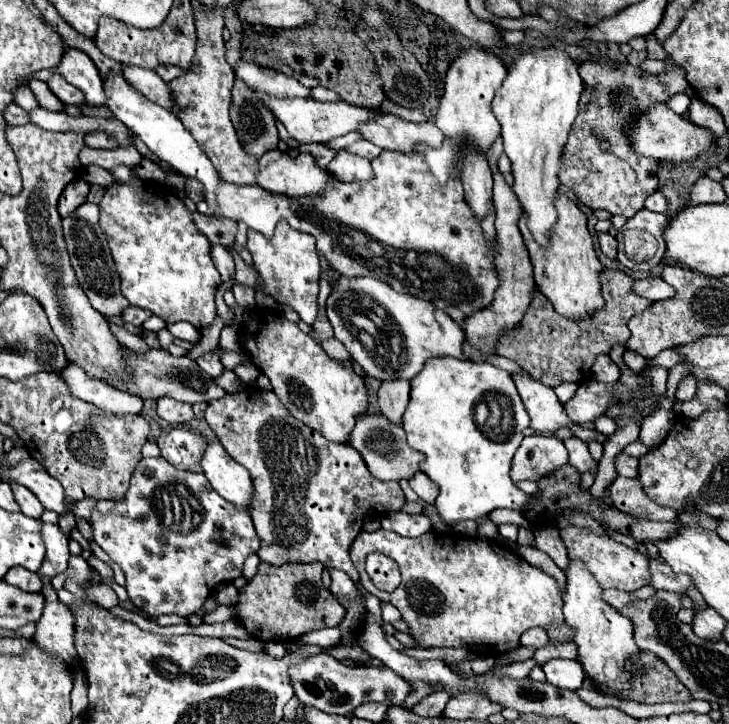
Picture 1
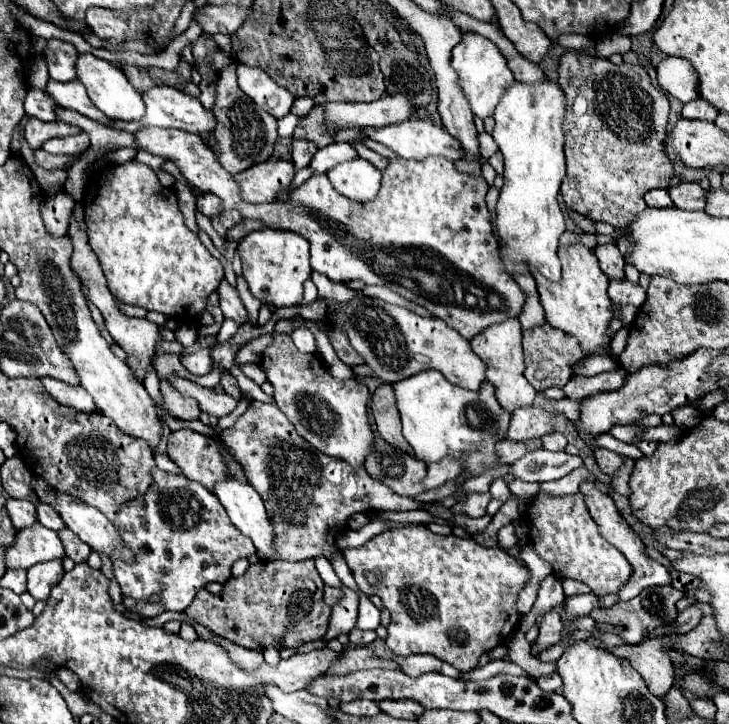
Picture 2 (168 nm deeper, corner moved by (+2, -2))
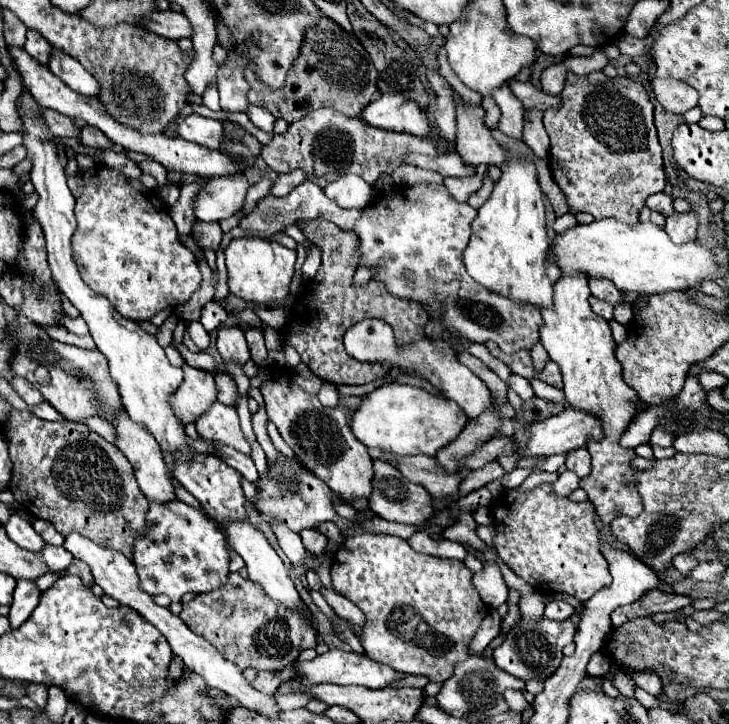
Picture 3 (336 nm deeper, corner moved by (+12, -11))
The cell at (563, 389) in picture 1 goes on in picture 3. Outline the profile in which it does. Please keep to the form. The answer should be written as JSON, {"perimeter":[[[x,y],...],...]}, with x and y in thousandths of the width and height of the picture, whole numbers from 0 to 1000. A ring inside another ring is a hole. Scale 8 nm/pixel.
{"perimeter":[[[708,515],[700,518],[700,535],[702,535],[702,540],[705,540],[705,543],[708,543],[708,546],[711,546],[716,552],[733,548],[733,540],[730,540],[724,523],[719,523],[719,521],[708,518]]]}

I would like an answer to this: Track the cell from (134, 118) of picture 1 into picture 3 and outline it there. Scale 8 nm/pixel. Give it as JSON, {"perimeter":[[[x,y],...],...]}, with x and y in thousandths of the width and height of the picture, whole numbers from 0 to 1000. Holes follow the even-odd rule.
{"perimeter":[[[71,68],[69,84],[66,84],[66,95],[77,106],[82,106],[104,128],[134,134],[137,123],[134,123],[132,109],[102,79],[96,79],[93,73],[88,73],[82,68]]]}

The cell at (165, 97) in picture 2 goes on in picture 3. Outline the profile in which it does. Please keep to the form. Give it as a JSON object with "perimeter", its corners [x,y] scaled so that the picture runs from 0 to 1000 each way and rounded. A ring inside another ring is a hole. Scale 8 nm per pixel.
{"perimeter":[[[263,156],[244,167],[244,189],[280,200],[285,206],[299,206],[307,195],[307,175],[302,167]]]}

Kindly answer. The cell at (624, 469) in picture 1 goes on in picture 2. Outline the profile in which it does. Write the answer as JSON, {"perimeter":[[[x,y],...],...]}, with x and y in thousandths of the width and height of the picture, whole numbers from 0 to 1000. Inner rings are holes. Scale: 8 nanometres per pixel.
{"perimeter":[[[820,619],[815,624],[818,630],[818,638],[823,644],[823,649],[834,657],[845,657],[848,649],[856,644],[856,630],[848,627],[848,624],[840,624],[840,622],[831,622],[831,619]]]}

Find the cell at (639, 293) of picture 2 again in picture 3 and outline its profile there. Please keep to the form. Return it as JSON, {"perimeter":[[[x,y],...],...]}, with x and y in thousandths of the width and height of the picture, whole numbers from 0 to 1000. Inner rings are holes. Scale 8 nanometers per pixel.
{"perimeter":[[[809,407],[809,410],[807,410],[807,419],[809,419],[809,424],[812,424],[812,430],[815,430],[818,435],[829,438],[831,443],[840,443],[840,430],[842,430],[842,424],[840,424],[840,421],[834,421],[834,419],[823,416],[823,413],[818,413],[815,407]]]}

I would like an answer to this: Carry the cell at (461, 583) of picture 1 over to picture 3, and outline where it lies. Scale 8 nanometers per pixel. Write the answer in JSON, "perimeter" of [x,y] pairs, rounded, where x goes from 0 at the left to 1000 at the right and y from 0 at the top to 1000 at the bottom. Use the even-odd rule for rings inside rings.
{"perimeter":[[[497,736],[475,744],[455,772],[453,797],[458,816],[480,827],[502,849],[494,880],[499,905],[510,913],[535,919],[543,927],[582,932],[595,943],[606,943],[620,932],[623,916],[639,910],[639,891],[647,885],[658,858],[669,847],[669,838],[647,808],[647,789],[634,775],[571,764],[551,742]]]}

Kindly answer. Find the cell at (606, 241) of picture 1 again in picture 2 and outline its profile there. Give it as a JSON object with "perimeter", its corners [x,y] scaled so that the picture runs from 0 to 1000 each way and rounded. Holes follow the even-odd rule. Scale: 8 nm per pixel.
{"perimeter":[[[820,337],[818,343],[815,343],[815,351],[818,351],[818,356],[823,359],[823,370],[826,370],[826,376],[837,384],[837,387],[842,387],[842,384],[856,384],[856,356],[850,354],[850,348],[848,348],[848,343],[842,340],[842,337]]]}

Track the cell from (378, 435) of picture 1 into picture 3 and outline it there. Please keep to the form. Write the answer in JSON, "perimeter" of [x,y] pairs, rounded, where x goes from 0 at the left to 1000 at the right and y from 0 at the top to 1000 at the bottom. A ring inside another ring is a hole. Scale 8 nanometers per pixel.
{"perimeter":[[[516,634],[513,637],[513,662],[510,662],[510,670],[513,670],[513,678],[508,684],[508,703],[529,717],[529,720],[540,720],[540,722],[554,722],[554,725],[584,725],[593,714],[595,714],[595,703],[593,703],[593,689],[587,684],[587,678],[576,670],[568,670],[568,667],[560,667],[557,659],[551,659],[551,653],[546,648],[540,648],[538,642]]]}

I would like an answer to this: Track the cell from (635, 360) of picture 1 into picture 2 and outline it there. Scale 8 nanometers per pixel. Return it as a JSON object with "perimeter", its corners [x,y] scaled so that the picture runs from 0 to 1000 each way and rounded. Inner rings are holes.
{"perimeter":[[[807,492],[796,497],[793,503],[787,503],[787,517],[815,519],[829,511],[848,511],[848,508],[850,508],[850,500],[840,492]]]}

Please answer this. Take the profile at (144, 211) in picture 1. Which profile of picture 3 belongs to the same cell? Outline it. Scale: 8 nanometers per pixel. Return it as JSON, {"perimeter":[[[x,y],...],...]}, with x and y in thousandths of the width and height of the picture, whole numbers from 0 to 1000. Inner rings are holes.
{"perimeter":[[[132,228],[93,244],[104,275],[107,314],[99,325],[102,360],[126,402],[148,410],[159,430],[184,443],[203,443],[228,424],[250,421],[274,396],[269,355],[244,333],[241,314],[217,264],[200,261],[159,233]]]}

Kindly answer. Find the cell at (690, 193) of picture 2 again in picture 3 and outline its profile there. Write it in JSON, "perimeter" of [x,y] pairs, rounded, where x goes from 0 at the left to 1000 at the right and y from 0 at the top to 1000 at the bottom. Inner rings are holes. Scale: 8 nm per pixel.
{"perimeter":[[[897,267],[897,269],[892,269],[892,272],[886,275],[883,286],[889,286],[892,291],[903,291],[903,294],[908,294],[911,300],[916,300],[916,297],[925,294],[922,272],[914,269],[914,267]]]}

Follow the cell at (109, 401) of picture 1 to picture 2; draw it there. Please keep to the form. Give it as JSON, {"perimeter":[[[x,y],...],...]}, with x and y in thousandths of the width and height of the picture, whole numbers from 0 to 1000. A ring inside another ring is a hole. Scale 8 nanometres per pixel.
{"perimeter":[[[60,522],[58,528],[60,528],[63,539],[74,547],[74,552],[80,552],[96,564],[107,564],[107,566],[121,566],[121,569],[134,566],[126,547],[112,533],[88,530],[85,525],[77,525],[77,522]]]}

